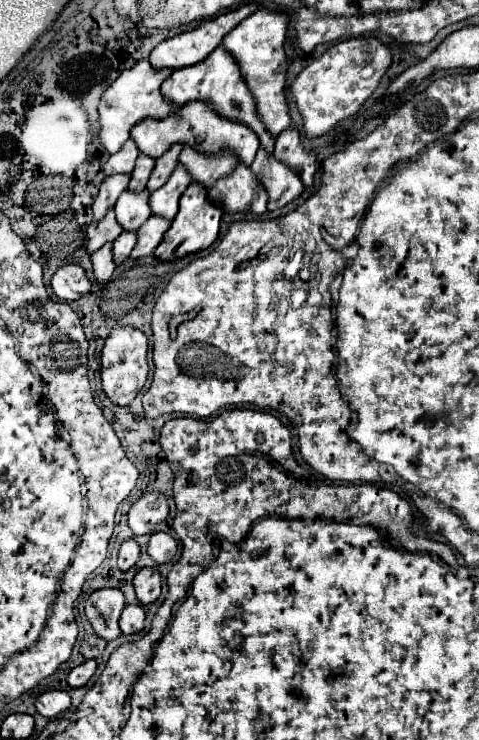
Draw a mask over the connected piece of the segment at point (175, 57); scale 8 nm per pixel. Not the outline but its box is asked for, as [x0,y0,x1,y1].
[149,4,259,70]

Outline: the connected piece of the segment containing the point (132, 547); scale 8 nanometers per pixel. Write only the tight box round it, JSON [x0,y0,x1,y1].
[119,540,139,570]

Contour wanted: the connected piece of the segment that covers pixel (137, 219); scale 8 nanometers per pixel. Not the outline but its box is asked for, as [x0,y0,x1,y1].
[115,190,151,230]

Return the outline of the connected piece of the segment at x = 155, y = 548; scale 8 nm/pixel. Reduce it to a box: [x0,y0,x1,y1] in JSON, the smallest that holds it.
[149,532,177,564]

